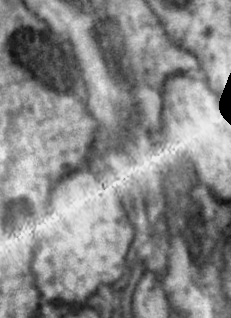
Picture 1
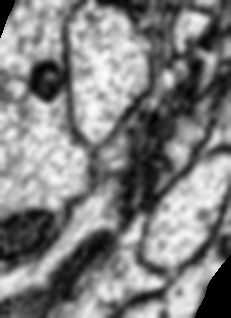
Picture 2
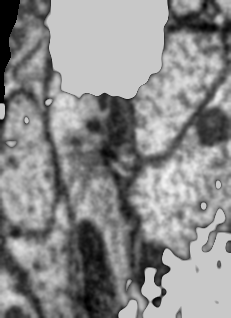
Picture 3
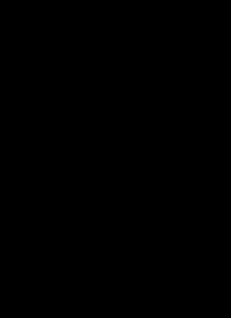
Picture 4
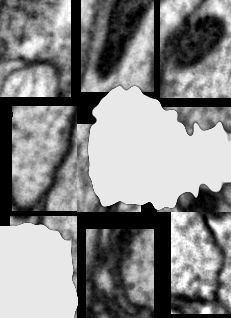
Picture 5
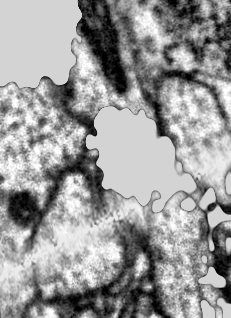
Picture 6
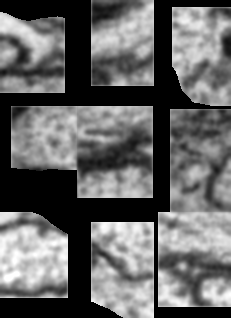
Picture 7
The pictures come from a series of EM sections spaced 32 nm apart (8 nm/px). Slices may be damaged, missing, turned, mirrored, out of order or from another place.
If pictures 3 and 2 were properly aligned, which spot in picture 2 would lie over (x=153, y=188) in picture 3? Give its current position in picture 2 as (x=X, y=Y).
(x=67, y=165)

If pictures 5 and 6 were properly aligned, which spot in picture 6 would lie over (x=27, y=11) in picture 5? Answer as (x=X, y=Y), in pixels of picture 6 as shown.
(x=189, y=23)

